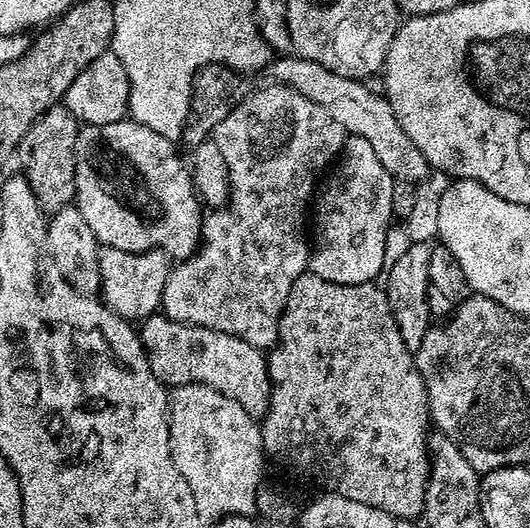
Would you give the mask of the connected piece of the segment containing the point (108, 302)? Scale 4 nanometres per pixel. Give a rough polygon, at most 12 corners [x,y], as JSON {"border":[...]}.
{"border":[[101,246],[104,306],[127,321],[161,310],[160,253]]}

